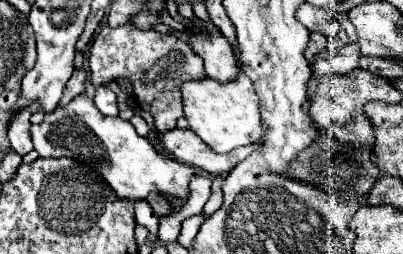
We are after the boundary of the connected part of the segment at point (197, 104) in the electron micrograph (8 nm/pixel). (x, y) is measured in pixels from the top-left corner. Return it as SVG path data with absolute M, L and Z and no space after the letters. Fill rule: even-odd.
M242 73L228 83L212 81L210 77L186 81L180 85L184 117L190 123L190 129L216 153L228 153L234 147L250 145L250 139L262 139L264 127L258 111L258 97L252 89L252 81Z

